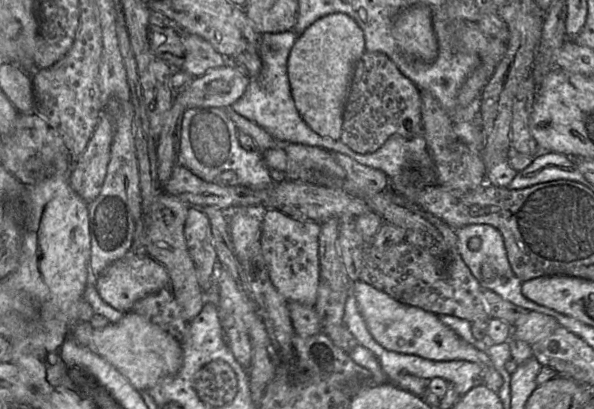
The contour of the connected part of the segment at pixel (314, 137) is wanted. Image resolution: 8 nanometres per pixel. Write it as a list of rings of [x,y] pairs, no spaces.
[[[290,30],[282,33],[261,34],[258,54],[262,67],[256,78],[251,78],[245,93],[231,108],[242,117],[263,128],[281,142],[313,146],[313,142],[342,143],[339,139],[322,137],[314,132],[300,116],[291,94],[287,73],[287,62],[291,48],[298,35]]]

